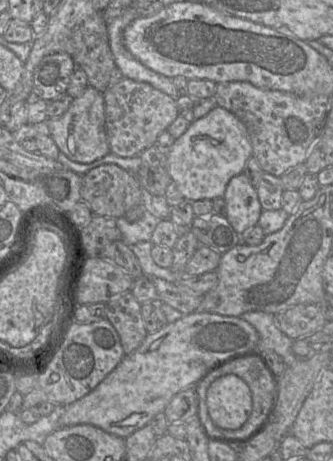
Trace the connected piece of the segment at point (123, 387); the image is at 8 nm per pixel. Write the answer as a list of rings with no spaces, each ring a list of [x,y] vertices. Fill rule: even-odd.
[[[193,312],[168,323],[161,330],[148,334],[140,347],[125,355],[117,367],[110,372],[90,393],[63,407],[60,427],[91,424],[104,431],[126,439],[135,431],[148,425],[158,413],[164,412],[172,398],[197,380],[209,367],[235,353],[257,347],[258,331],[241,316],[225,316],[212,312]]]

